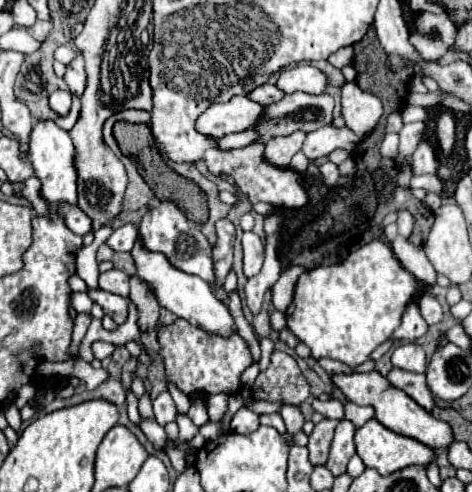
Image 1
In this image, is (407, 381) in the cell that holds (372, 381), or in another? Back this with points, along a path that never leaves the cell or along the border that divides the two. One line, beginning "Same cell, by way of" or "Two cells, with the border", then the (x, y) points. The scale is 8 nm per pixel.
Two cells, with the border (385, 376), (393, 388), (402, 390), (407, 396), (410, 396), (417, 402), (421, 408), (430, 411)

